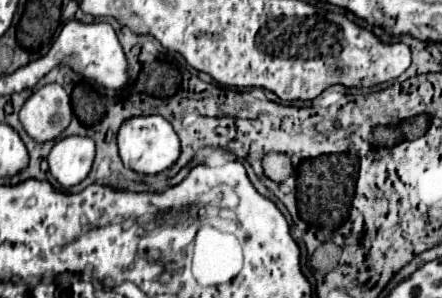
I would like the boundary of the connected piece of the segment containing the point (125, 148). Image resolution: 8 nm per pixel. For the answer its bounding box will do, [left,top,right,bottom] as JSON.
[117,113,179,175]

